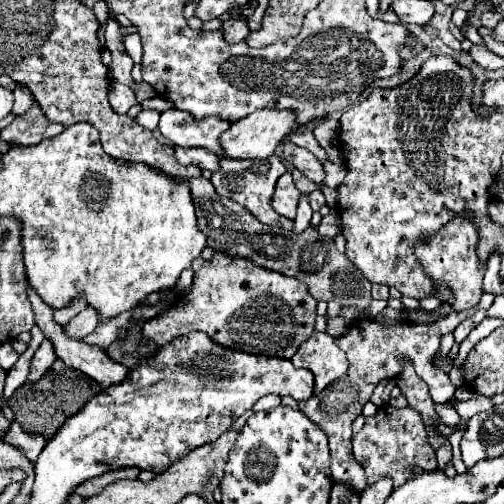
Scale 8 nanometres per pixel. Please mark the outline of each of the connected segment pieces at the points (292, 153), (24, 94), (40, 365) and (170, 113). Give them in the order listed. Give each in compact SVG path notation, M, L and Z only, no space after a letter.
M284 142L282 148L282 156L284 160L288 160L296 170L300 170L306 178L310 178L312 182L316 182L320 186L320 190L324 190L324 170L322 164L316 160L316 156L312 152L308 152L306 148L300 148L292 142Z
M16 86L14 90L14 108L12 108L12 114L16 116L22 116L26 114L34 104L34 96L28 92L28 88L24 86Z
M44 340L40 344L40 348L36 350L32 362L30 362L30 374L28 374L28 380L26 382L36 382L44 376L44 372L54 364L54 350L52 350L52 344L50 340Z
M176 108L162 112L158 130L164 138L168 138L176 146L202 146L214 152L218 158L222 158L222 150L218 144L218 138L222 132L226 132L230 124L226 120L220 120L218 116L208 116L208 120L192 120L188 112L180 112Z

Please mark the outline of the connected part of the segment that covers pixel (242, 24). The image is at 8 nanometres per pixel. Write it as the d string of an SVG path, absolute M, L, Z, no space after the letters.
M240 16L238 20L224 20L222 24L222 34L224 34L224 40L236 44L236 42L242 42L244 36L250 32L248 28L248 20L244 16Z

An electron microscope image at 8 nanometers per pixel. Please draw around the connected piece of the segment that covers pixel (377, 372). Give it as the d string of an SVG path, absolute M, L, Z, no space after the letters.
M450 312L446 318L440 318L436 322L430 324L416 324L413 322L404 323L397 326L385 326L376 322L376 320L358 320L354 326L350 326L350 330L344 336L336 338L336 344L340 350L346 352L346 358L350 362L350 368L346 372L344 378L336 380L336 384L330 384L328 388L324 388L320 394L298 402L300 410L312 420L316 422L322 430L328 432L328 440L330 440L330 456L332 456L332 480L340 482L340 484L348 484L354 492L362 494L362 490L366 488L366 480L364 480L364 470L360 468L360 464L354 460L352 456L352 422L362 414L362 406L370 400L372 390L376 388L376 384L384 378L396 378L402 372L402 360L412 360L414 362L414 370L416 374L428 384L430 396L432 400L452 400L456 386L450 382L450 378L432 364L432 354L438 350L440 346L440 338L448 332L452 332L462 320L468 318L470 312Z

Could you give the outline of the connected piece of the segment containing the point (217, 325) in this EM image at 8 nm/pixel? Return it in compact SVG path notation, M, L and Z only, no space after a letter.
M214 252L212 260L204 262L204 266L196 272L192 290L184 298L178 298L162 316L152 318L144 324L142 334L144 338L152 338L156 346L164 346L170 340L188 334L192 330L206 332L212 340L222 346L230 346L234 350L244 350L258 356L276 356L276 358L292 358L302 342L310 338L314 332L314 318L316 318L316 300L308 294L306 284L278 272L270 272L266 268L256 268L250 260L244 258L230 258L228 254Z

